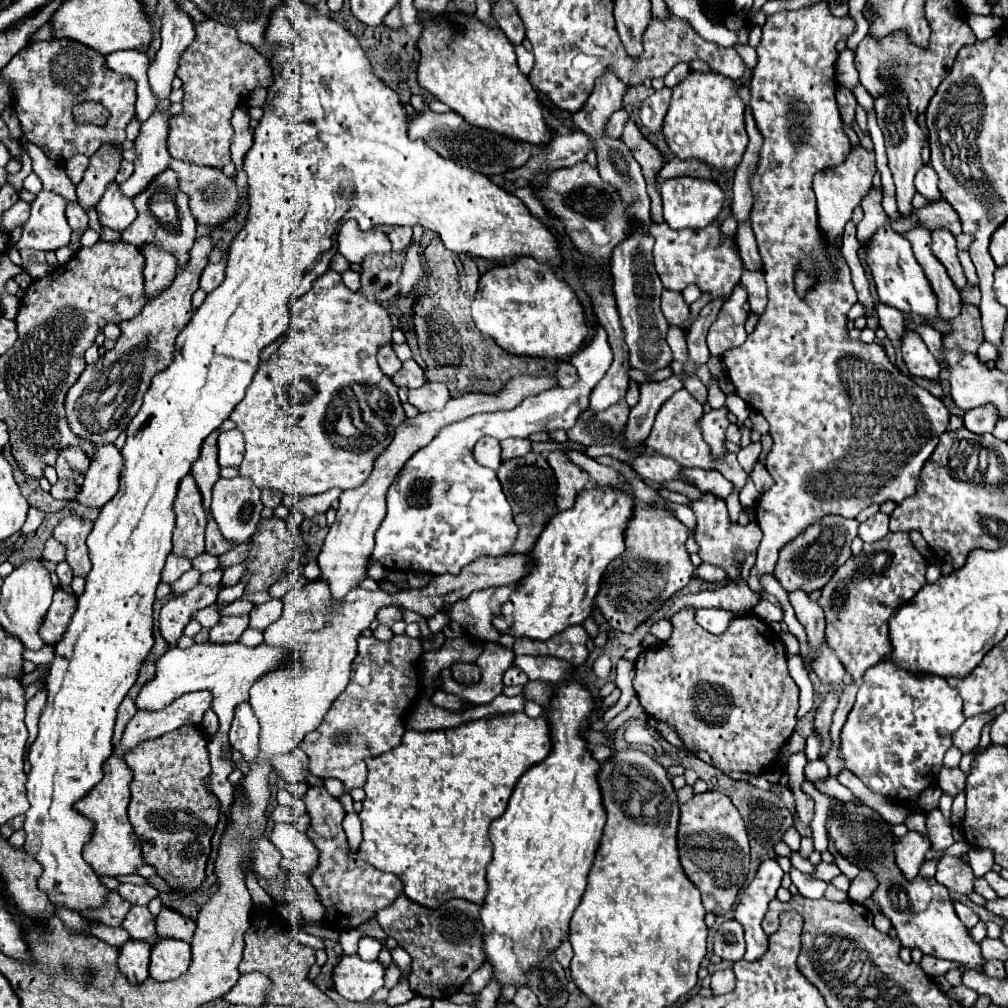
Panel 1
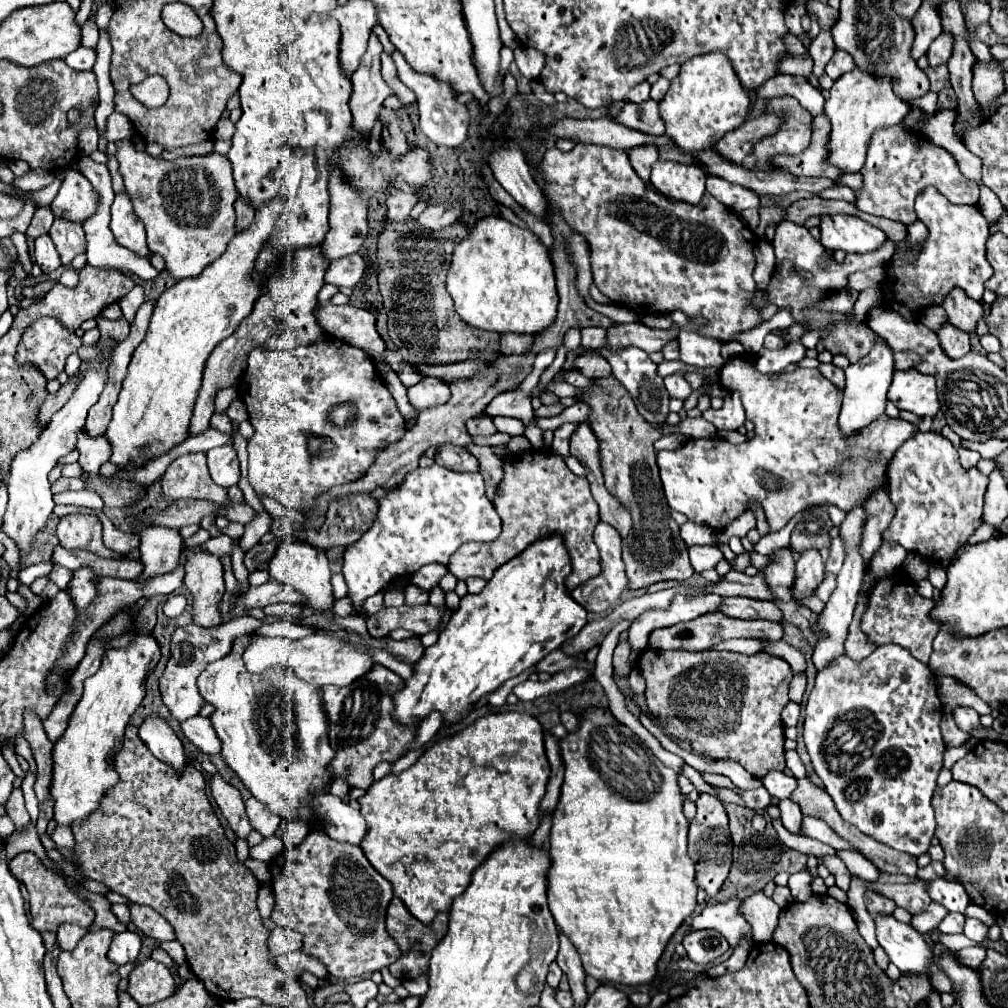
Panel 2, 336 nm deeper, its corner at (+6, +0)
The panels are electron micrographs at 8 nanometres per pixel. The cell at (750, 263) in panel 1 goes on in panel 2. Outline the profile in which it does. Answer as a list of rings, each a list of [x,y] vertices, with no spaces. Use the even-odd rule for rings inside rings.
[[[719,176],[707,178],[707,192],[711,192],[725,206],[731,206],[735,212],[745,210],[745,208],[761,208],[757,194],[753,194],[751,190],[739,184],[731,184]]]

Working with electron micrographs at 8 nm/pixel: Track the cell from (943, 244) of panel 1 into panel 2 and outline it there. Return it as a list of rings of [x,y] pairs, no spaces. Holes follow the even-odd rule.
[[[953,288],[945,296],[941,306],[945,308],[949,322],[953,322],[953,326],[957,326],[963,332],[975,330],[975,324],[977,324],[977,320],[983,314],[981,304],[977,304],[977,300],[969,298],[965,294],[965,290],[961,290],[961,288]]]

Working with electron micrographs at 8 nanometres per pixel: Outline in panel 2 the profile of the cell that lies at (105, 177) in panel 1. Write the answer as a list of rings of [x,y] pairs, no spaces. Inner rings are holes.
[[[55,218],[49,230],[49,236],[53,238],[57,252],[61,254],[63,266],[69,266],[69,262],[77,254],[85,252],[85,232],[81,224],[73,224],[71,220],[65,220],[65,218]]]

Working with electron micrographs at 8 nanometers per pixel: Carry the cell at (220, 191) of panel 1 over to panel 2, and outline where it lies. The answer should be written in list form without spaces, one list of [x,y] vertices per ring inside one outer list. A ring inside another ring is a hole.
[[[119,140],[115,144],[119,172],[125,180],[125,190],[133,198],[135,214],[145,224],[149,250],[165,258],[167,270],[177,280],[201,274],[207,264],[223,254],[229,240],[235,236],[233,204],[237,200],[237,190],[229,158],[211,152],[207,156],[165,160],[135,148],[131,140]]]

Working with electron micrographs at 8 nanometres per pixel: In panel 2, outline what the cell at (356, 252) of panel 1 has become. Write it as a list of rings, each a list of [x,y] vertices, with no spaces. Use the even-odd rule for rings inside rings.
[[[349,254],[337,262],[331,262],[325,274],[325,282],[335,286],[349,286],[355,288],[355,284],[361,280],[365,272],[365,260],[359,254]]]

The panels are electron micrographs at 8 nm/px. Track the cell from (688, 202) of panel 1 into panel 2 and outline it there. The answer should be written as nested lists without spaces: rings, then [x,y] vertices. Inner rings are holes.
[[[657,160],[651,170],[651,184],[665,196],[687,204],[701,202],[707,174],[699,166],[687,166],[671,160]]]

